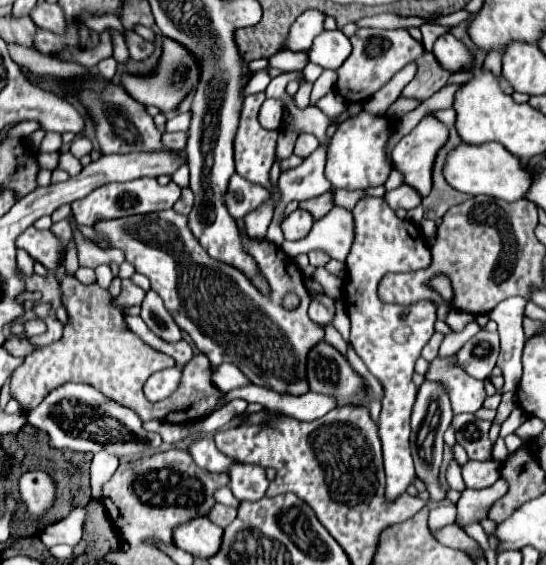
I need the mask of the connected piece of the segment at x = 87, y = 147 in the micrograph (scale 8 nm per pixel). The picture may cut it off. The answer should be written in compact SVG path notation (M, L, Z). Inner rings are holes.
M77 137L77 139L71 143L71 153L73 153L77 159L81 159L83 155L89 155L91 149L93 149L93 145L91 145L91 141L89 141L87 137Z

